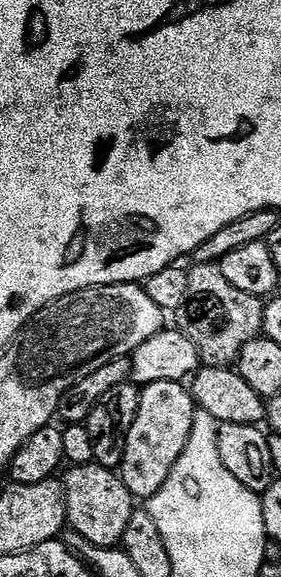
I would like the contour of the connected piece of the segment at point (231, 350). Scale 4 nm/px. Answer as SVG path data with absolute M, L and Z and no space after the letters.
M220 263L193 264L188 269L187 302L176 317L176 327L199 350L204 367L228 368L236 365L247 342L258 339L265 327L265 304L262 297L243 294L223 278Z

